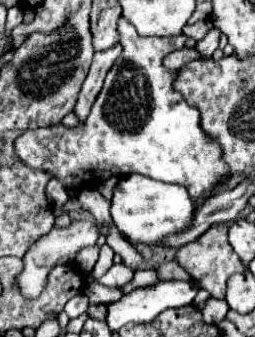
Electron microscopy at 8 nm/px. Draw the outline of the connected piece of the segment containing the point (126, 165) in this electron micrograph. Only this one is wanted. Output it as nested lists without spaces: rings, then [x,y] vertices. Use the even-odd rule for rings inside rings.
[[[124,17],[118,21],[120,31],[120,45],[124,53],[114,61],[104,87],[92,105],[92,113],[88,115],[84,125],[68,129],[64,125],[54,125],[50,129],[32,129],[26,131],[22,137],[16,139],[16,153],[28,167],[40,167],[48,171],[52,177],[60,179],[64,185],[74,189],[84,187],[98,187],[106,175],[126,175],[126,173],[140,173],[156,181],[164,183],[180,183],[188,189],[190,199],[202,201],[208,199],[216,185],[226,183],[230,179],[230,171],[226,161],[222,159],[222,147],[200,129],[200,113],[198,109],[190,107],[180,93],[174,91],[174,81],[178,71],[166,69],[162,59],[184,47],[184,35],[170,35],[170,37],[142,37],[136,33],[134,25],[130,25]]]

